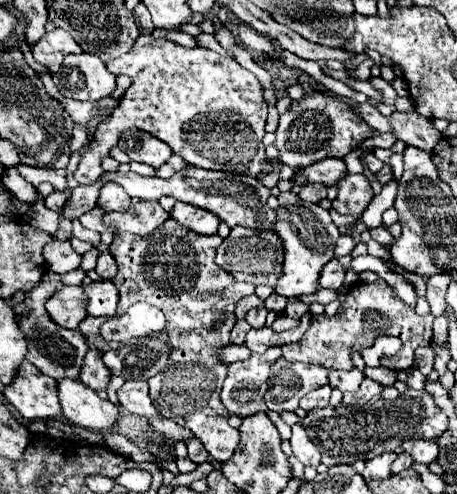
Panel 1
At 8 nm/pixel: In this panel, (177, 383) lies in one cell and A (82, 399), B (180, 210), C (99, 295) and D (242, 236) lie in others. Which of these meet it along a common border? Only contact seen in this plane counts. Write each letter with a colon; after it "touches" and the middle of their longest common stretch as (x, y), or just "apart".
A: apart
B: touches (191, 229)
C: touches (118, 295)
D: touches (226, 271)

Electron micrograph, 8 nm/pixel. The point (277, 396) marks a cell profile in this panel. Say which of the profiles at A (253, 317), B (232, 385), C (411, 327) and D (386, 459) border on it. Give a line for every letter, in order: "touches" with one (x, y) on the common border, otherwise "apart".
A: apart
B: touches (267, 384)
C: touches (306, 363)
D: apart

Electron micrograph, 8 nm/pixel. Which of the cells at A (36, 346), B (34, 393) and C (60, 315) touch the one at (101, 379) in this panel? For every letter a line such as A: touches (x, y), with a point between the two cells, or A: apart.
A: touches (82, 362)
B: apart
C: apart

